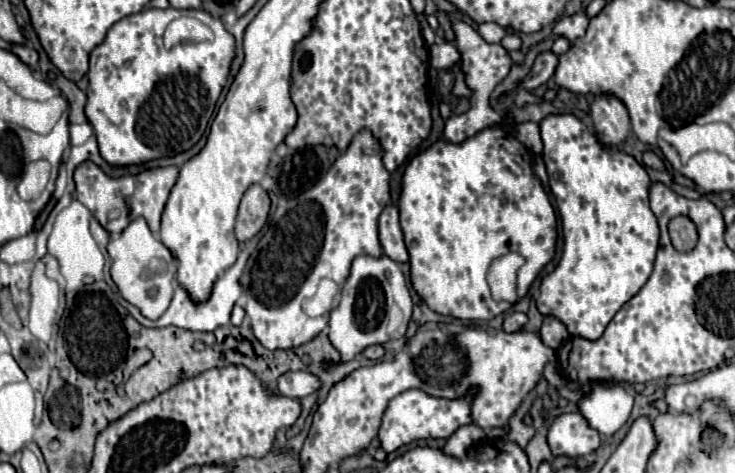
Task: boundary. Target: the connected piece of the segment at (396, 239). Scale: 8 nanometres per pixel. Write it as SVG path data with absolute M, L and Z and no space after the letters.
M387 205L379 217L379 241L381 241L383 253L389 259L397 263L409 261L409 253L403 243L403 233L399 227L399 211L395 205Z

